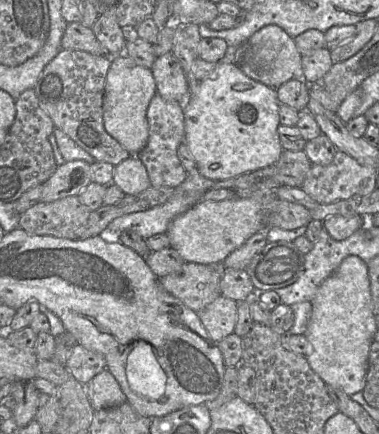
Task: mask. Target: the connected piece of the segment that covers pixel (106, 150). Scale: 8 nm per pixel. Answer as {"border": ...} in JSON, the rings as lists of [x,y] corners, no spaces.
{"border":[[[62,49],[45,66],[34,90],[40,107],[51,118],[55,128],[63,131],[97,162],[116,166],[131,155],[103,127],[103,96],[110,64],[108,55]]]}

